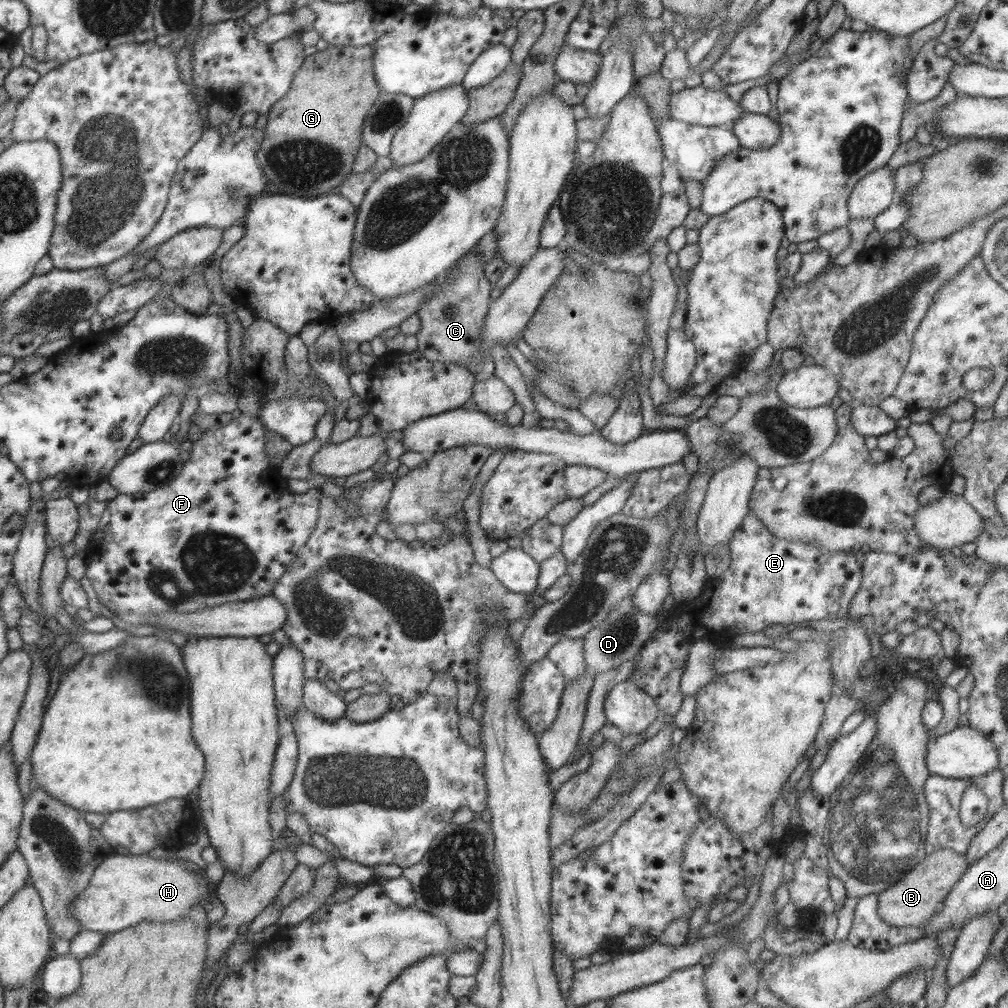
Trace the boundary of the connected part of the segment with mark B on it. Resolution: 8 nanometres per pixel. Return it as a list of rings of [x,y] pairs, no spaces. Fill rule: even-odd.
[[[943,848],[925,855],[916,865],[887,888],[876,893],[878,917],[896,927],[926,926],[929,919],[939,912],[943,897],[950,891],[955,881],[969,868],[963,854]]]

